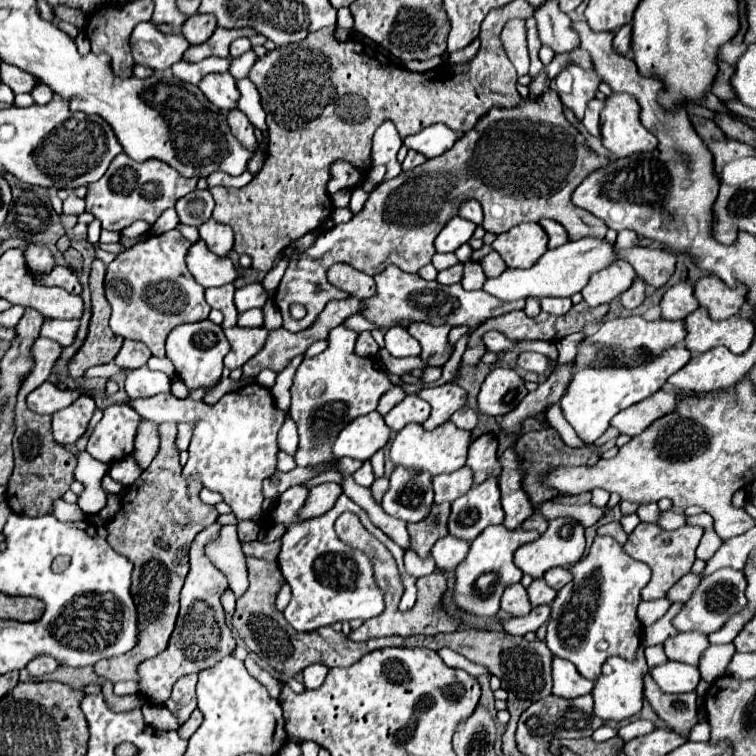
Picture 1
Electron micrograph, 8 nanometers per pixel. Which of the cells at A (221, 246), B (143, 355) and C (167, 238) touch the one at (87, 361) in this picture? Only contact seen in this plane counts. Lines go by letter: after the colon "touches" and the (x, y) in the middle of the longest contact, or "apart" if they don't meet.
A: apart
B: touches (119, 350)
C: touches (110, 306)

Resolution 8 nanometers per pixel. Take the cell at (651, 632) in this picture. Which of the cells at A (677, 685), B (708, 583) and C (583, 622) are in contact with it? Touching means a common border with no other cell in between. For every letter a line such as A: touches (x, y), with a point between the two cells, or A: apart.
A: apart
B: touches (674, 616)
C: touches (642, 635)

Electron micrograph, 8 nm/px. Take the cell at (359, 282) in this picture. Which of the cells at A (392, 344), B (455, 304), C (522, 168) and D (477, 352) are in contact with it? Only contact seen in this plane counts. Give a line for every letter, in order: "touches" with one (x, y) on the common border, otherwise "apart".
A: apart
B: touches (375, 289)
C: touches (352, 268)
D: apart

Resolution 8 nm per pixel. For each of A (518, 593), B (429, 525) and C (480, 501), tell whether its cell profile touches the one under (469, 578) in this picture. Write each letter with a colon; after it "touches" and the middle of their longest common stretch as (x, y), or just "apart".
A: touches (504, 591)
B: apart
C: touches (485, 528)

